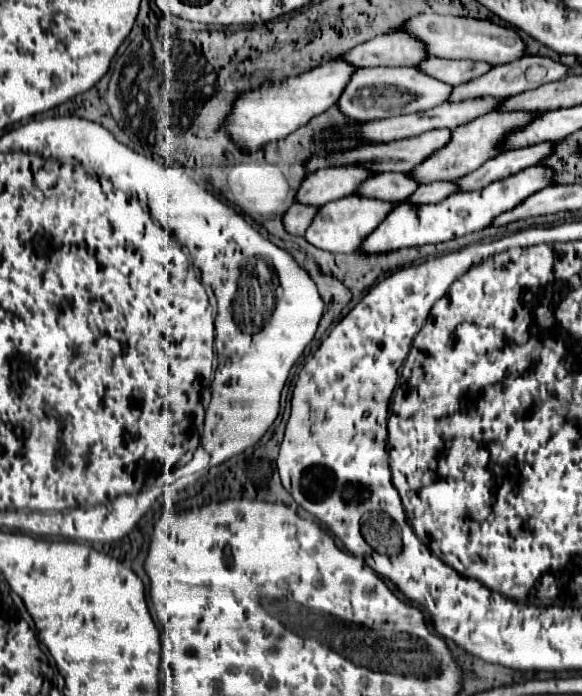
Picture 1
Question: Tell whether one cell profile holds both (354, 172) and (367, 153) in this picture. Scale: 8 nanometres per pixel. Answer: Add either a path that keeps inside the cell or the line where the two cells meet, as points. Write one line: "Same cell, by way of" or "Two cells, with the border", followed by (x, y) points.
Two cells, with the border (310, 174), (314, 173), (317, 169), (322, 169), (324, 166), (337, 166), (341, 163), (346, 162), (364, 162), (367, 164)

